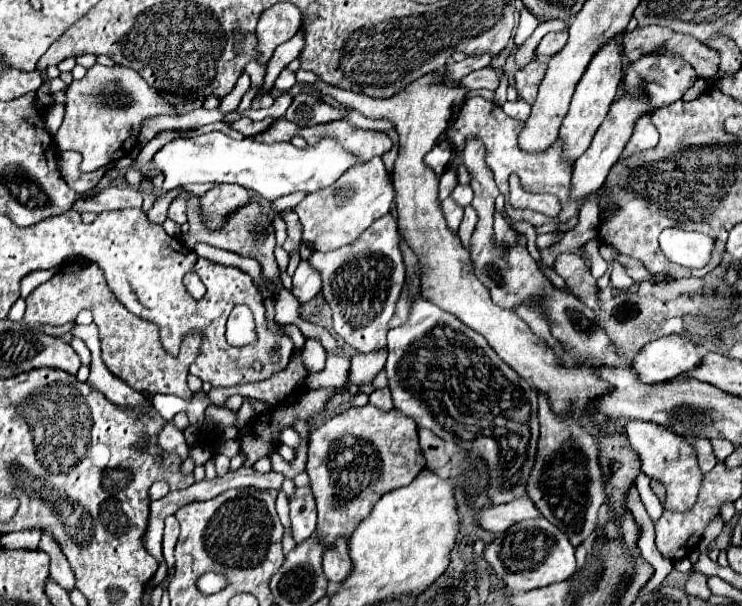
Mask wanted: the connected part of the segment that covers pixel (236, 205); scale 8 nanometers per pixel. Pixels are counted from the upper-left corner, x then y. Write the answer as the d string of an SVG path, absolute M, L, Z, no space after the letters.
M222 183L200 195L200 211L204 213L206 227L220 229L224 221L248 203L248 189L240 185Z

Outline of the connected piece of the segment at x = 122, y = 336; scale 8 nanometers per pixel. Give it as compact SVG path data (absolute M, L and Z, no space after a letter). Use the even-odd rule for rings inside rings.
M68 263L64 265L50 281L36 287L28 299L25 299L26 311L22 322L28 327L40 325L66 325L74 323L82 309L90 309L94 313L94 323L100 329L102 341L102 361L112 371L112 375L120 377L136 391L146 391L148 395L170 393L182 399L190 399L192 391L186 383L188 367L198 355L198 335L188 335L184 339L184 349L180 349L178 357L172 357L164 351L160 343L160 333L154 323L148 323L136 315L132 315L120 301L114 299L112 291L106 285L104 273L96 263ZM42 309L42 311L40 311ZM114 365L114 367L112 367Z

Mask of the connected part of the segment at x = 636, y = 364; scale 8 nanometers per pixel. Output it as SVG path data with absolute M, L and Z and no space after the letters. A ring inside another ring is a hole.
M660 337L646 343L630 361L640 383L662 383L690 371L700 361L698 345L680 337Z

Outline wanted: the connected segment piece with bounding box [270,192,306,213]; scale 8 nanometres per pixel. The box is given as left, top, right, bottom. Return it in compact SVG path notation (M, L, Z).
M304 192L290 193L290 195L284 195L284 197L278 197L278 199L270 201L270 205L272 205L274 211L282 213L282 211L286 211L286 209L294 209L305 196L306 193Z

